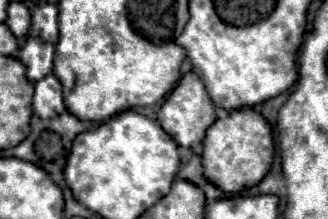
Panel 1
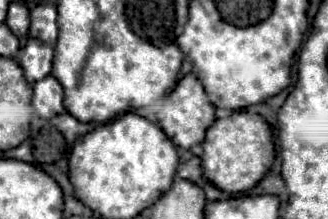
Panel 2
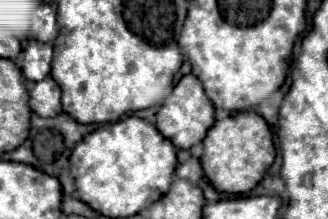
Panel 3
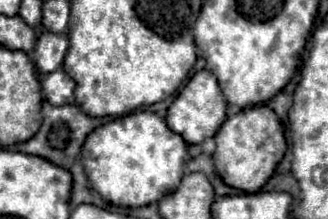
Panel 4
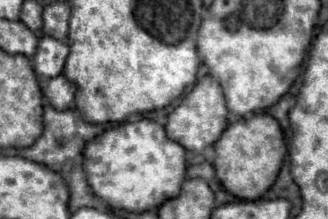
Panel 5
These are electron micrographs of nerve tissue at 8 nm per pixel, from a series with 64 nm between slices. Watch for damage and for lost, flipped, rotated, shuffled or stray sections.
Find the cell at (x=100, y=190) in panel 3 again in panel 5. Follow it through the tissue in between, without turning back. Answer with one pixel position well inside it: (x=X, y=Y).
(x=133, y=167)

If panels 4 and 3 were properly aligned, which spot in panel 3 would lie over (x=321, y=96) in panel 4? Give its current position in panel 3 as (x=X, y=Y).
(x=308, y=100)

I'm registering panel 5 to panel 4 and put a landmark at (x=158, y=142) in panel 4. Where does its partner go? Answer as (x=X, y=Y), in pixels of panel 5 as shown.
(x=159, y=148)

